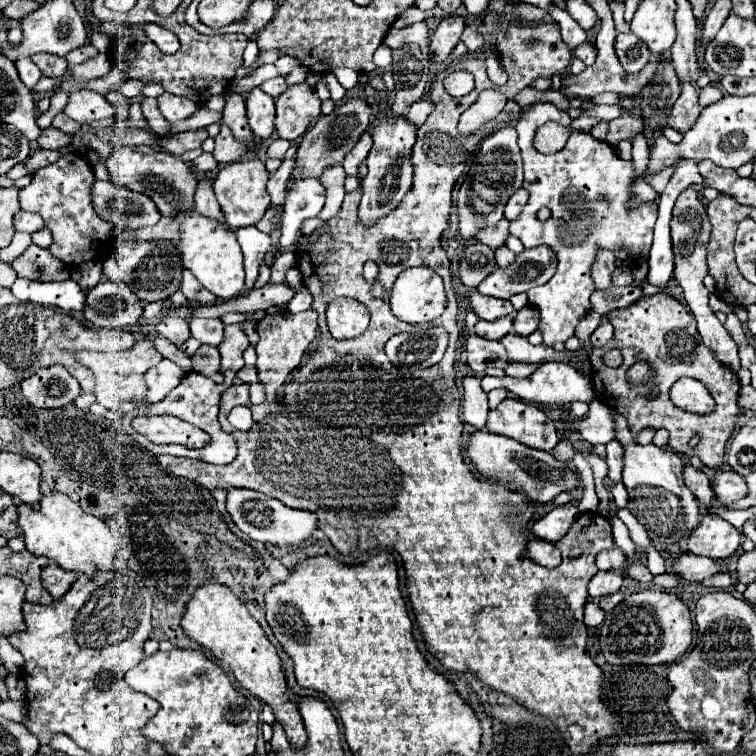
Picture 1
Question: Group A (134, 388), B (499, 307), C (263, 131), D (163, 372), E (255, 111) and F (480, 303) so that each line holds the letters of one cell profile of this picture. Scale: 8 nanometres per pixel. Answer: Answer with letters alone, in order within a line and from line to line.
A
B F
C E
D

